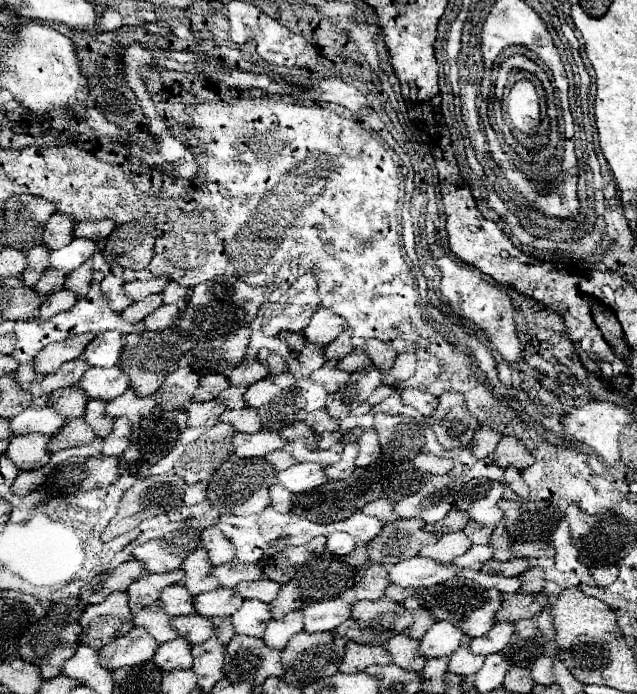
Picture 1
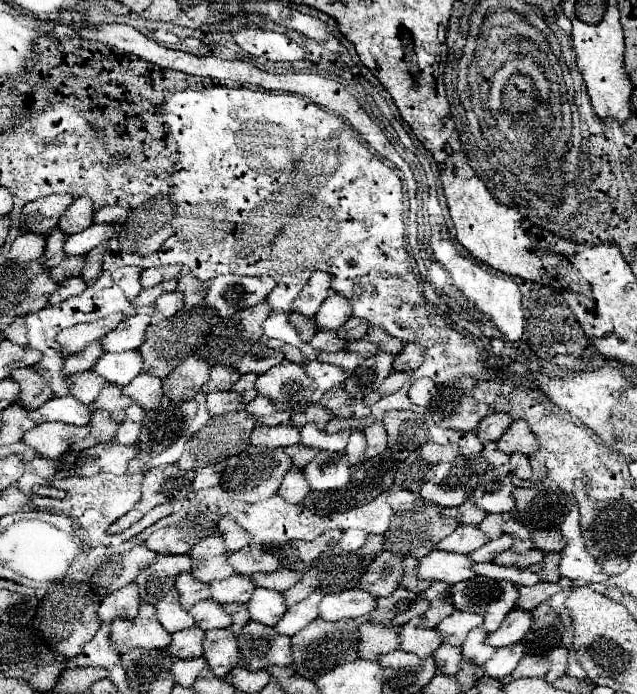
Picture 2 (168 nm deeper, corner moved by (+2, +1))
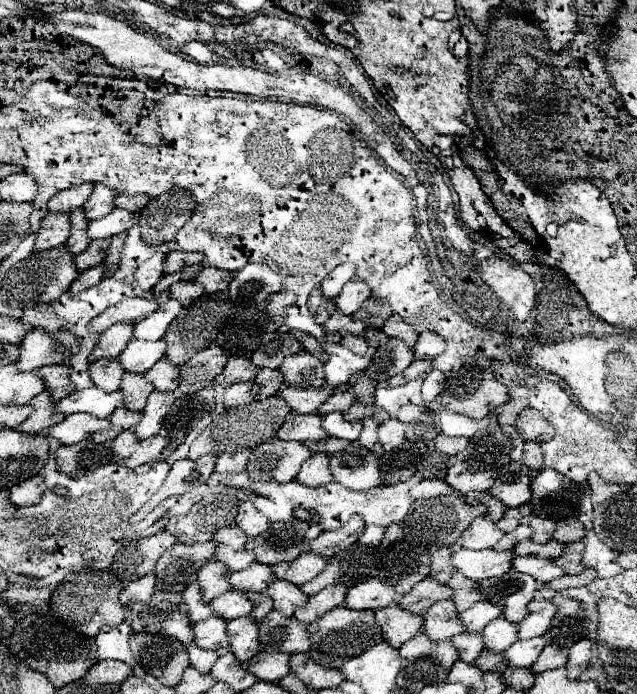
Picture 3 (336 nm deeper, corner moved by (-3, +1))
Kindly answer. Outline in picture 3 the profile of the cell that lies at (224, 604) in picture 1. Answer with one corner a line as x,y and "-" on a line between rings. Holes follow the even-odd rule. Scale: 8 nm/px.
253,563
249,569
235,571
229,575
231,589
243,591
243,593
249,593
249,591
263,593
273,581
275,577
271,575
271,567
263,567
263,563

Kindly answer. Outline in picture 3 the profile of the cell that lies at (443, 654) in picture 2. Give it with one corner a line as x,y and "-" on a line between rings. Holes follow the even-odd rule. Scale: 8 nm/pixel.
461,633
461,635
455,635
451,639
451,643
457,649
459,659
465,661
465,663
473,663
479,657
479,653
483,651
483,637
481,635
465,635
465,633

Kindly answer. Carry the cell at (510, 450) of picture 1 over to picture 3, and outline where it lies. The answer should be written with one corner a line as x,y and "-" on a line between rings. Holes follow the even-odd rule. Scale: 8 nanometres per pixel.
523,409
517,417
515,427
523,441
545,443
553,437
553,427
535,409

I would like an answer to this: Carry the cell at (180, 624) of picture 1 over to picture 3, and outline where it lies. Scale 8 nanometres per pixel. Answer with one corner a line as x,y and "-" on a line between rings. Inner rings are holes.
227,591
219,597
215,597
211,603
211,609
217,617
225,619
225,621
231,621
231,619
239,619
243,615
249,615
253,605
251,601
245,597
245,593
241,591

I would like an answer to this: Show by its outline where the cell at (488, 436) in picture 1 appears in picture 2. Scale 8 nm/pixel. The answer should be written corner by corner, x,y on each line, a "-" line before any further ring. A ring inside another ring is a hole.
488,413
480,423
478,423
478,435
480,439
486,441
498,441
502,437
502,433
510,427
514,419
508,413

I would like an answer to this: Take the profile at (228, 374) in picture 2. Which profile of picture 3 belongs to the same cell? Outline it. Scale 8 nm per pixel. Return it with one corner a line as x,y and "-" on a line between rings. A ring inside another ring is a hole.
228,356
227,365
223,369
223,373
217,377
217,381
227,387
227,385
235,385
241,381
251,381
257,375
257,367
251,363
249,356

